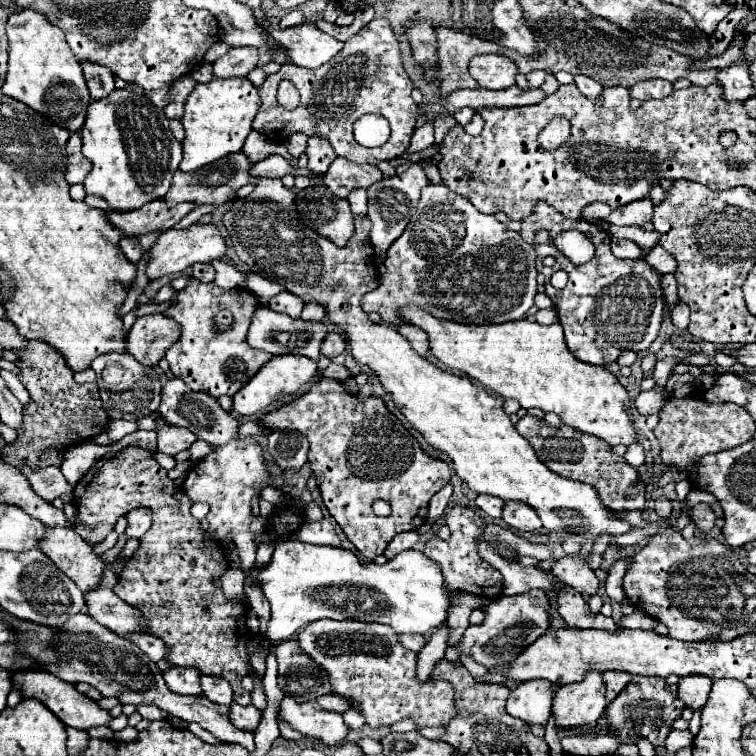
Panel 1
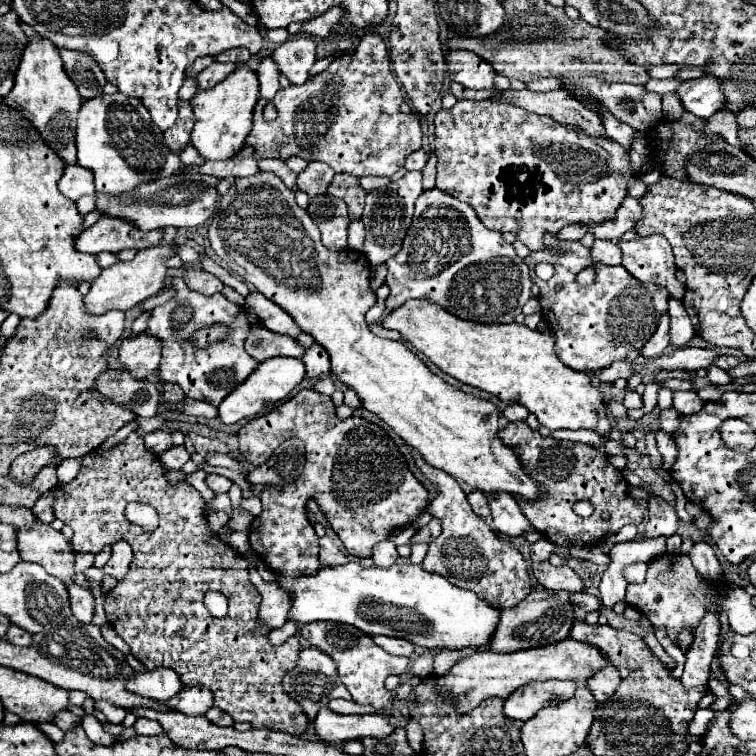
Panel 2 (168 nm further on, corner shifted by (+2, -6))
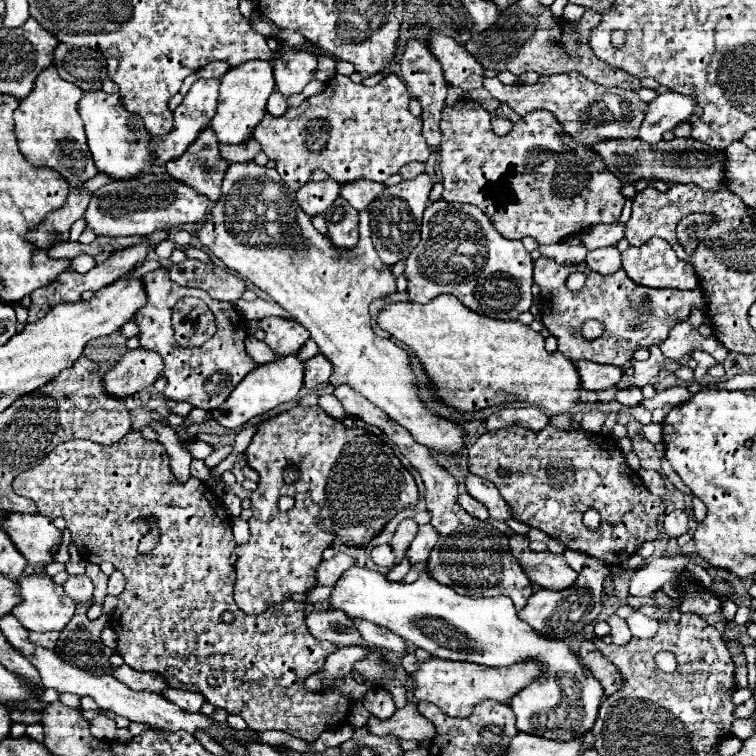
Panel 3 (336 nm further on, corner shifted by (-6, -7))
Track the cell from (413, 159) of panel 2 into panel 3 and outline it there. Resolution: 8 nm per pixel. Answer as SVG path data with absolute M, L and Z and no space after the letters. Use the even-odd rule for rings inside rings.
M415 161L415 163L407 163L407 165L403 165L399 173L401 173L401 177L403 177L403 179L413 179L413 177L421 175L423 171L425 171L425 163Z

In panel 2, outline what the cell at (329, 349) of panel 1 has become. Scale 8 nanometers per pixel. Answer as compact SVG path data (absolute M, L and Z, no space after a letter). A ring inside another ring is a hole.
M313 344L311 348L305 350L301 360L303 360L305 370L307 370L305 372L307 380L313 380L313 378L329 374L329 354L327 354L327 350L323 350L323 346Z

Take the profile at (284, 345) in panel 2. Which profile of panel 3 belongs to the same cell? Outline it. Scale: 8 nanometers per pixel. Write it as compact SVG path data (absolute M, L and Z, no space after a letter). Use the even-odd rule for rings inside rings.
M253 335L247 337L247 343L245 343L249 355L255 359L257 365L263 365L263 363L271 363L277 359L277 355L271 351L271 347L267 347L267 343L255 339Z

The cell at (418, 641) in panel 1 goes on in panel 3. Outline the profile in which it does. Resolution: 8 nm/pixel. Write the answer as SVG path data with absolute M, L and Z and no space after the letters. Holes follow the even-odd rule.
M353 619L353 623L355 623L355 627L359 627L359 633L363 635L367 645L385 649L385 651L393 651L399 655L407 655L407 651L409 651L407 643L399 635L395 635L383 627L375 627L373 623L365 623L363 619Z

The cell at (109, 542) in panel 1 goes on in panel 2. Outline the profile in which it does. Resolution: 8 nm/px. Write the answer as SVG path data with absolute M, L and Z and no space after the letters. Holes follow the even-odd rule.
M78 553L76 555L75 572L83 573L85 569L93 566L95 555L91 553Z

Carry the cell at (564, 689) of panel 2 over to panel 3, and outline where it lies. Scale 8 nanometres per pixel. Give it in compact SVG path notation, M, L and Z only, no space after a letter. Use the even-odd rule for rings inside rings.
M365 567L347 569L333 585L329 609L343 611L351 619L365 619L393 631L433 657L453 661L473 661L489 667L511 665L521 659L539 659L545 673L535 683L519 691L511 701L519 731L547 739L567 741L591 731L603 687L571 651L565 641L551 641L535 633L517 617L517 609L507 597L465 597L453 587L435 581L427 571L413 583L389 581L385 575Z

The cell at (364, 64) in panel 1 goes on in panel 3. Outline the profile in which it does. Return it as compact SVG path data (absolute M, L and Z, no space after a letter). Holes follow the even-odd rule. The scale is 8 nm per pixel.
M383 73L383 79L373 87L353 83L347 75L335 75L319 95L307 97L299 107L289 107L281 117L265 113L261 123L255 127L253 137L261 143L265 155L275 161L275 169L279 171L281 179L295 189L309 181L313 169L323 169L341 185L357 179L383 183L391 175L397 175L405 163L427 161L431 155L431 149L427 147L421 131L421 119L411 115L409 101L411 95L407 91L407 85L395 73Z

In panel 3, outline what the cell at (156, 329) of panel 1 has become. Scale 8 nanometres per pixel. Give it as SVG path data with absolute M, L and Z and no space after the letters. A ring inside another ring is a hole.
M143 347L127 351L103 377L109 395L127 397L151 387L163 373L163 357Z

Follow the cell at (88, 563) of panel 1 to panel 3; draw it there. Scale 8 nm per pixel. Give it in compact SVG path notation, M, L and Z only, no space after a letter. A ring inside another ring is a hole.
M9 513L1 527L31 565L49 565L55 561L63 535L51 519L43 515Z

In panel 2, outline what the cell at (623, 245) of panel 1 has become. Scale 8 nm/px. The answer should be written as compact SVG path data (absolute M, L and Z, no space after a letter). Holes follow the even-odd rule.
M595 240L591 246L591 258L595 264L605 266L619 266L621 264L621 250L615 242L607 240Z

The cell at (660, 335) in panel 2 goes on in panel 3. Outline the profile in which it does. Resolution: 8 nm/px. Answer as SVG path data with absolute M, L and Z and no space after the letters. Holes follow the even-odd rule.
M653 345L651 349L651 357L647 361L633 361L633 365L637 365L633 369L633 375L631 377L623 377L623 381L617 385L619 389L625 389L625 387L643 387L647 383L653 383L653 379L659 375L663 363L665 363L665 357L661 355L661 349L657 345Z

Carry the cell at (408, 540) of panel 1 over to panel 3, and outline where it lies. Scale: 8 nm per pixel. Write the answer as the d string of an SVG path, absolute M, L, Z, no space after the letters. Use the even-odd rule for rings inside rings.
M379 545L373 549L373 561L379 565L379 567L395 567L395 553L393 553L393 547L391 545Z

